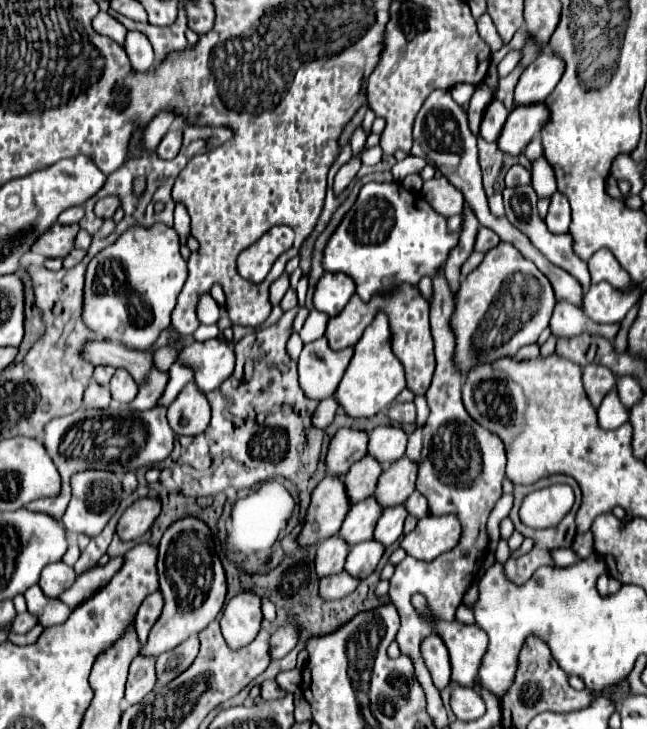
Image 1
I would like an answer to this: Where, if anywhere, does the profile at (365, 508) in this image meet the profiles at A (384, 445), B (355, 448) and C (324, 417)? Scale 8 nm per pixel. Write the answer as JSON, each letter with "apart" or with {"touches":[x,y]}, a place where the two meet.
{"A":"apart","B":"apart","C":"apart"}

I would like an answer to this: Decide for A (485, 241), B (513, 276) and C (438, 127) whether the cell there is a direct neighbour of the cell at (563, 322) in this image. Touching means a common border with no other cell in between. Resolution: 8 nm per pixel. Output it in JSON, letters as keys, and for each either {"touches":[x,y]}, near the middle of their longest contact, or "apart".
{"A":"apart","B":{"touches":[552,313]},"C":{"touches":[568,301]}}

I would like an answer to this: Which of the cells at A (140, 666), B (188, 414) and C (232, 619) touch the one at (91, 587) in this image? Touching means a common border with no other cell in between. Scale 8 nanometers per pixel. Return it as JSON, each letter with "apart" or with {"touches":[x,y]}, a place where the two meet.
{"A":"apart","B":"apart","C":"apart"}

